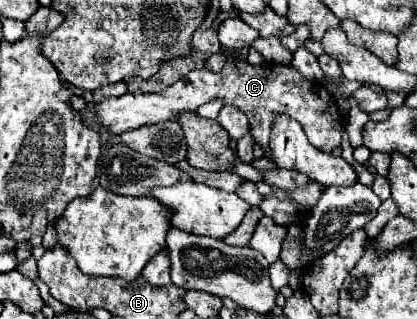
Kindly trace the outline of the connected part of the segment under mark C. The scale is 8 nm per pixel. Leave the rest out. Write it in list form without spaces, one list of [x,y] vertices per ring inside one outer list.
[[[224,47],[222,53],[226,57],[226,63],[220,73],[212,73],[208,69],[190,71],[186,77],[178,79],[174,85],[170,85],[162,93],[150,93],[150,95],[126,93],[122,97],[110,97],[110,99],[98,103],[96,115],[98,115],[100,123],[110,133],[120,135],[124,131],[138,129],[142,125],[154,125],[160,121],[176,119],[184,111],[196,113],[200,105],[204,105],[212,99],[222,99],[224,105],[238,107],[242,113],[246,113],[246,117],[250,121],[252,137],[264,149],[266,159],[270,159],[268,135],[270,135],[272,119],[278,113],[286,113],[286,115],[294,117],[302,125],[308,141],[318,151],[330,153],[334,147],[340,145],[344,121],[338,113],[334,99],[330,101],[330,93],[324,89],[324,85],[320,81],[310,81],[310,79],[302,77],[302,73],[298,73],[294,67],[286,67],[286,65],[268,63],[268,65],[254,67],[236,49]]]

